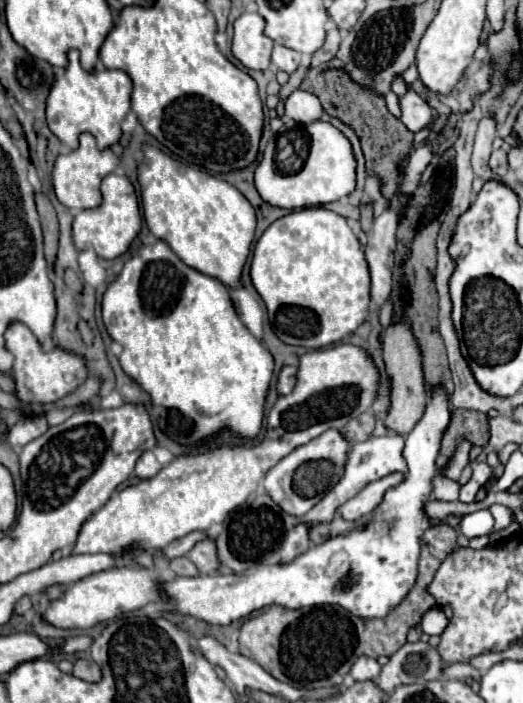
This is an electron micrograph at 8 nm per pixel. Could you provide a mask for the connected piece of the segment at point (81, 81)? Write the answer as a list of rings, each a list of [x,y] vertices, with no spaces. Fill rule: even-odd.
[[[71,49],[67,53],[67,67],[61,75],[55,75],[51,91],[47,97],[47,125],[69,149],[77,147],[77,137],[81,133],[91,133],[97,139],[97,147],[105,149],[119,141],[121,121],[131,109],[131,79],[119,69],[93,69],[85,71],[79,65],[79,51]]]

